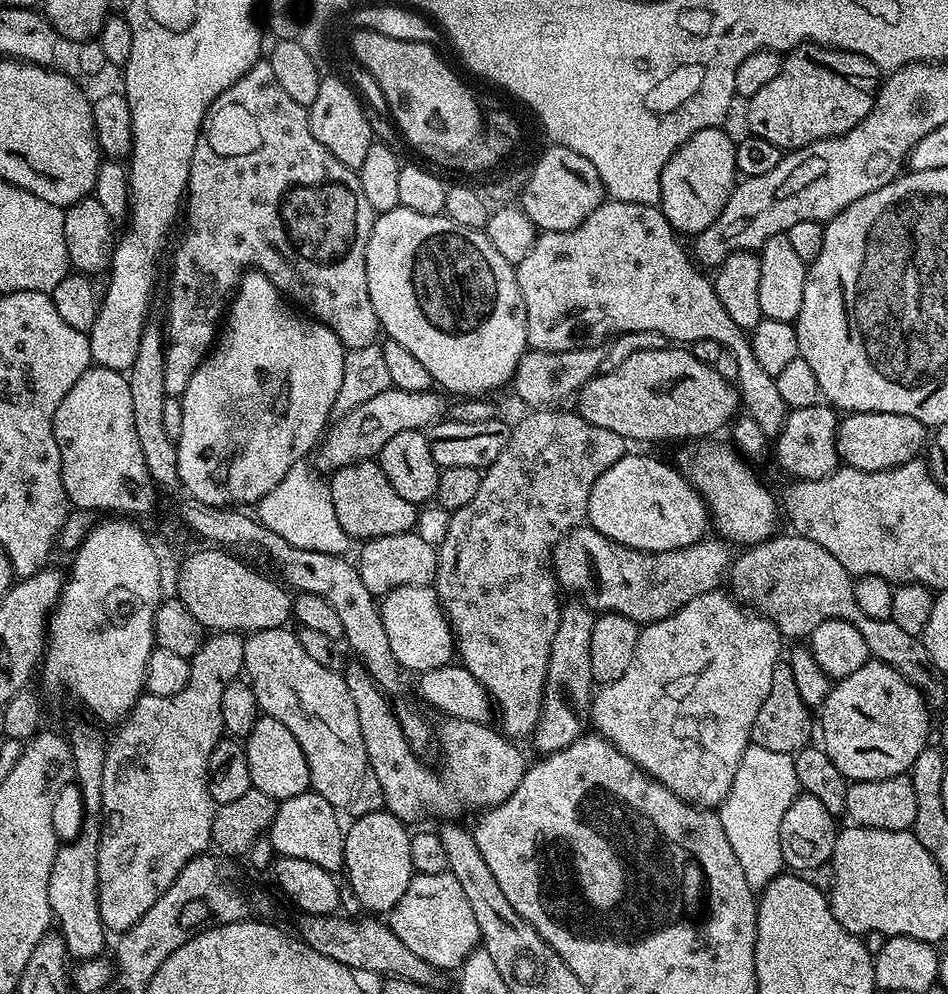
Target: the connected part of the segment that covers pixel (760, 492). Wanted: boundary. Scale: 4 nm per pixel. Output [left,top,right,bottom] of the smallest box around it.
[682,442,777,546]

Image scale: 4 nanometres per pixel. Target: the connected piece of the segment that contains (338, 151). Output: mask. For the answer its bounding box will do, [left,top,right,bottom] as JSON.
[308,74,374,170]

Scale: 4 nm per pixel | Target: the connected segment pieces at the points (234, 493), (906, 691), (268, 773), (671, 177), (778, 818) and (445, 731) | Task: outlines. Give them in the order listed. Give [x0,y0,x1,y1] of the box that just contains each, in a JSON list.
[[176,270,345,508],[818,658,930,780],[243,715,312,802],[658,127,738,234],[718,743,800,890],[342,663,526,822]]

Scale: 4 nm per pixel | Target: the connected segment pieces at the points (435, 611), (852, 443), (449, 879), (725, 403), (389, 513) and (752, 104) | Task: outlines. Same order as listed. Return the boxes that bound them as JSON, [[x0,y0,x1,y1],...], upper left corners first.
[[379,584,454,674],[836,412,929,472],[386,871,480,970],[574,346,742,442],[330,459,417,542],[747,44,882,150]]

